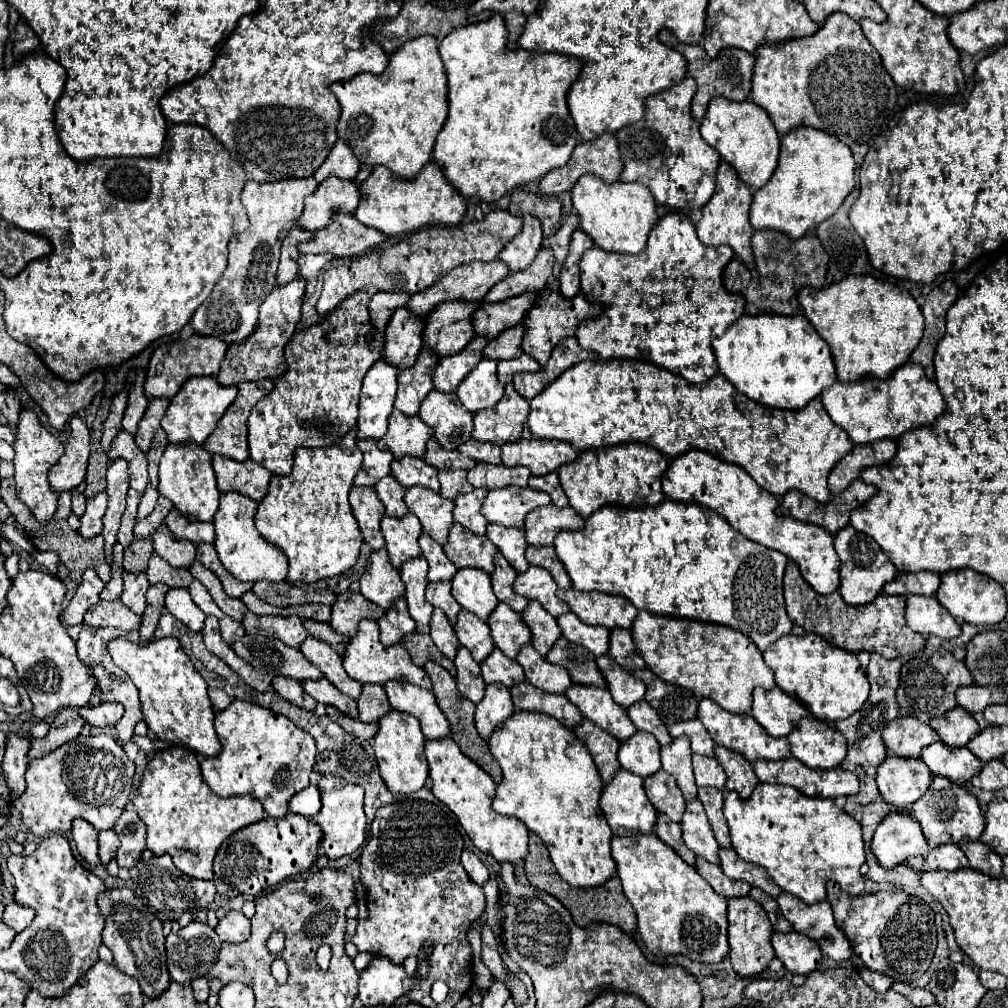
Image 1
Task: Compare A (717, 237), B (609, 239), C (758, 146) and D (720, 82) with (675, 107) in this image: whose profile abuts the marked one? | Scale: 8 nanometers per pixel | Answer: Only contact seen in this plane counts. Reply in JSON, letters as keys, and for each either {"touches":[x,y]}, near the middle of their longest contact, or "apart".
{"A":{"touches":[715,185]},"B":{"touches":[643,185]},"C":{"touches":[708,143]},"D":{"touches":[693,98]}}

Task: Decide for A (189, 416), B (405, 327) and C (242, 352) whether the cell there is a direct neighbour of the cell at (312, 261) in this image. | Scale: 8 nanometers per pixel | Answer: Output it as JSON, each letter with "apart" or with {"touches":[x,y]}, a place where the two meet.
{"A":"apart","B":"apart","C":{"touches":[305,281]}}

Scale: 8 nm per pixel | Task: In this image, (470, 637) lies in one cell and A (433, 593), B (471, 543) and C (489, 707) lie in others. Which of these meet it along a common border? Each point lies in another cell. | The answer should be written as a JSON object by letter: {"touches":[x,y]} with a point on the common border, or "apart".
{"A":{"touches":[457,616]},"B":"apart","C":"apart"}

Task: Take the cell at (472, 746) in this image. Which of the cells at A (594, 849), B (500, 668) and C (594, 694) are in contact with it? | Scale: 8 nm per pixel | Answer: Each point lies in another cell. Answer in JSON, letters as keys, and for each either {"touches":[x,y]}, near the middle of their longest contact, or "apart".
{"A":{"touches":[495,760]},"B":"apart","C":"apart"}

